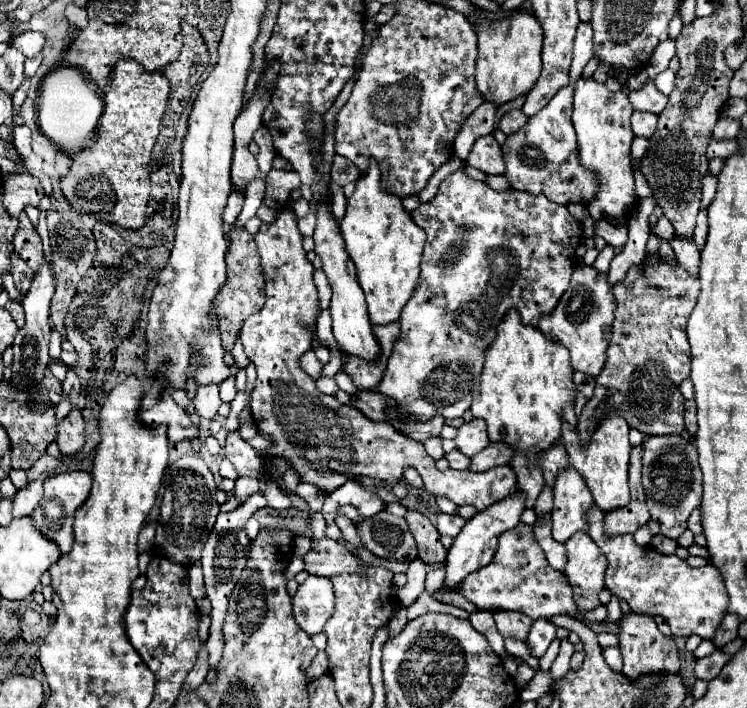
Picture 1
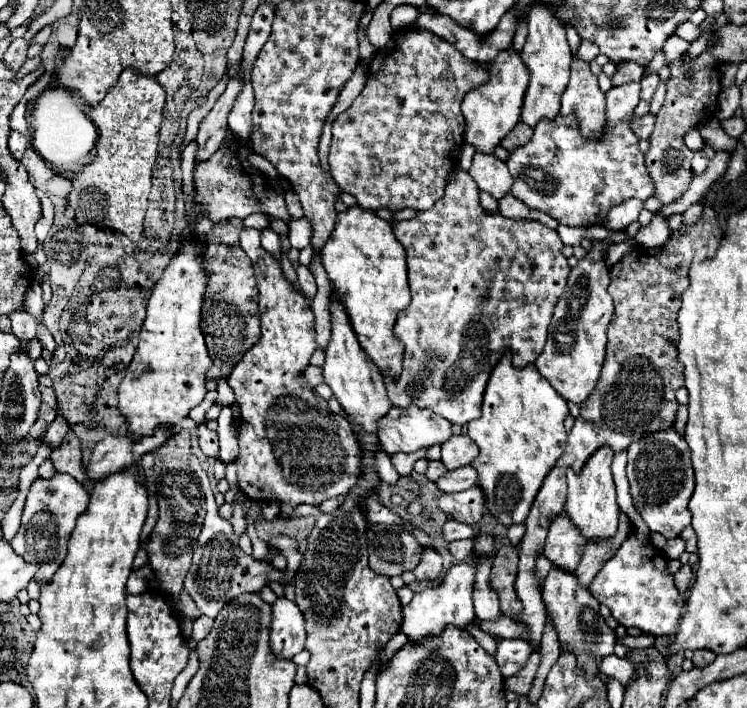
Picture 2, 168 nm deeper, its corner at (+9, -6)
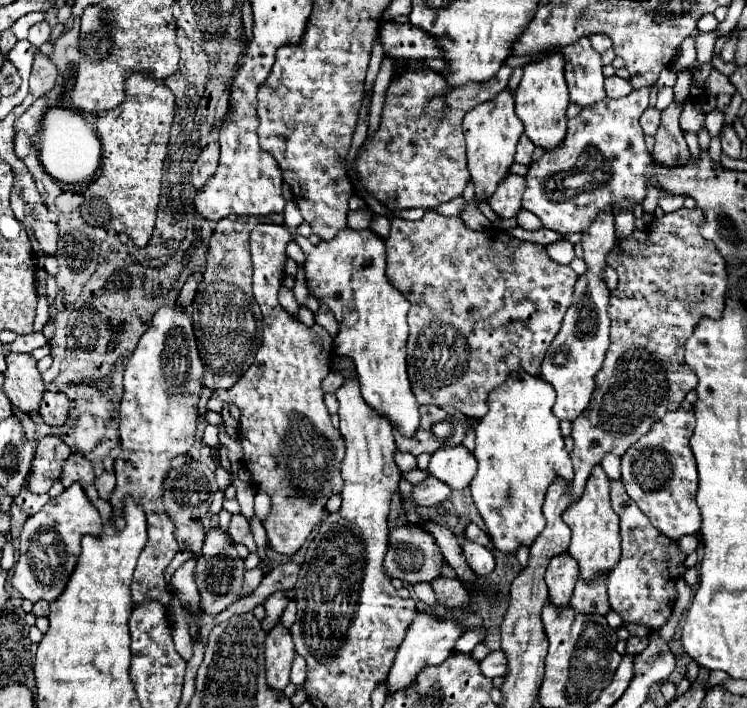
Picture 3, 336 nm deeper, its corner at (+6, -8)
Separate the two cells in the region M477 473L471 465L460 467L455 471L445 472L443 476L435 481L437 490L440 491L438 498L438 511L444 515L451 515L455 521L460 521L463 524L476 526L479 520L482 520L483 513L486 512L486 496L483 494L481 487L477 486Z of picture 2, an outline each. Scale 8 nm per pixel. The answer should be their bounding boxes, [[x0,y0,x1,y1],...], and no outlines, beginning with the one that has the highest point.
[[435,465,477,493],[438,486,486,526]]

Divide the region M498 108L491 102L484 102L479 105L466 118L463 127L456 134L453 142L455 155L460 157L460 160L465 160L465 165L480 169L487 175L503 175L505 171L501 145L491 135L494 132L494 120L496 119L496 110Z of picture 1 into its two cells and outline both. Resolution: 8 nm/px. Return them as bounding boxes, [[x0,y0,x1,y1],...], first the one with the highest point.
[[453,102,498,160],[465,134,505,175]]

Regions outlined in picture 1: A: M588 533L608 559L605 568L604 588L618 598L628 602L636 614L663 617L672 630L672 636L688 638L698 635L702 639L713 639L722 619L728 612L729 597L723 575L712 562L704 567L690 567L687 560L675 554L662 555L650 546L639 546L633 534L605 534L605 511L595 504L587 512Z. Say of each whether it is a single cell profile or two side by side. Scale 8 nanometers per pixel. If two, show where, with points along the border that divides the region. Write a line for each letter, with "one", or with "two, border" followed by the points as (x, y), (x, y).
A: one

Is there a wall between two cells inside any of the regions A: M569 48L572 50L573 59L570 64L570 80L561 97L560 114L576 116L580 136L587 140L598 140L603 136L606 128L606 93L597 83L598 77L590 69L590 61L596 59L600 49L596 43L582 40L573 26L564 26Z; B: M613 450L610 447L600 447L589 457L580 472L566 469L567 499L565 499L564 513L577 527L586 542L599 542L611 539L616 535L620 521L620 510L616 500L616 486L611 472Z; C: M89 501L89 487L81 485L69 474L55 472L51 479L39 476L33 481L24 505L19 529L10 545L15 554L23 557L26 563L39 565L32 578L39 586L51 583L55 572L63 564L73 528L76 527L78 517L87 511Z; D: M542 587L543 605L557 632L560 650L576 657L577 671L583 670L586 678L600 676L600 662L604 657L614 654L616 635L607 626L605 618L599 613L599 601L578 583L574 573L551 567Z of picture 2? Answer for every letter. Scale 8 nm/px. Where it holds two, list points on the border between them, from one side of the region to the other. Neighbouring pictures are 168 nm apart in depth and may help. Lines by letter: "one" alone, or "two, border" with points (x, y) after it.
A: two, border (581, 39), (576, 54), (589, 62)
B: one
C: one
D: one

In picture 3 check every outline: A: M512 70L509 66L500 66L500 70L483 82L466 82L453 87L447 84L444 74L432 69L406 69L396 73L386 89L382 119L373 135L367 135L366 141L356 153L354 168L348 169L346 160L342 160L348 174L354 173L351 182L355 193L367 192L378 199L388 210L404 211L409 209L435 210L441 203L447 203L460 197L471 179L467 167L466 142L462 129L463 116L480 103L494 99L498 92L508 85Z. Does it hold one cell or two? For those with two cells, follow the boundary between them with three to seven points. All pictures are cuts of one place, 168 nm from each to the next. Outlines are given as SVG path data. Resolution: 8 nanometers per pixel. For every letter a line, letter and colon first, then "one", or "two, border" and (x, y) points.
A: one

